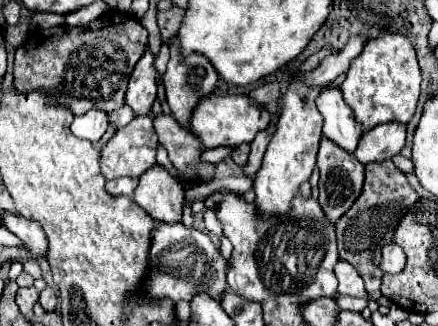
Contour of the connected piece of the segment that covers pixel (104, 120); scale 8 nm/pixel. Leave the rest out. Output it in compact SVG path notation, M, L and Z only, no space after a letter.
M90 109L88 113L74 117L72 121L72 133L92 143L98 143L100 137L106 133L106 129L108 129L108 115L98 109Z

